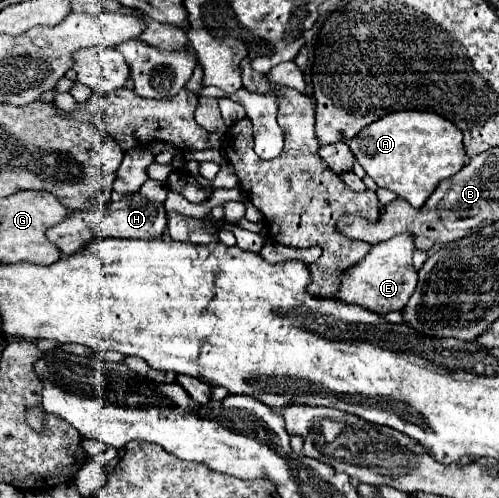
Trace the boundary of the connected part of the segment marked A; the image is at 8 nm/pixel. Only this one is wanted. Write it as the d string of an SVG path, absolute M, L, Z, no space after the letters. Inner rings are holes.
M411 110L383 116L363 128L349 142L349 148L379 188L395 192L413 208L421 208L441 180L451 178L465 166L463 132L435 112Z

